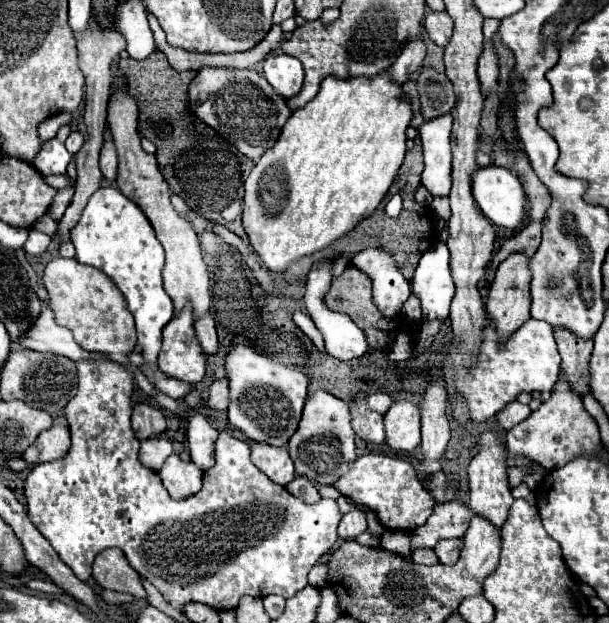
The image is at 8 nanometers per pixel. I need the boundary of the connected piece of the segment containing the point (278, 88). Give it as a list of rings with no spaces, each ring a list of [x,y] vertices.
[[[268,54],[262,68],[266,80],[282,98],[292,98],[302,90],[304,68],[296,58],[288,54]]]

